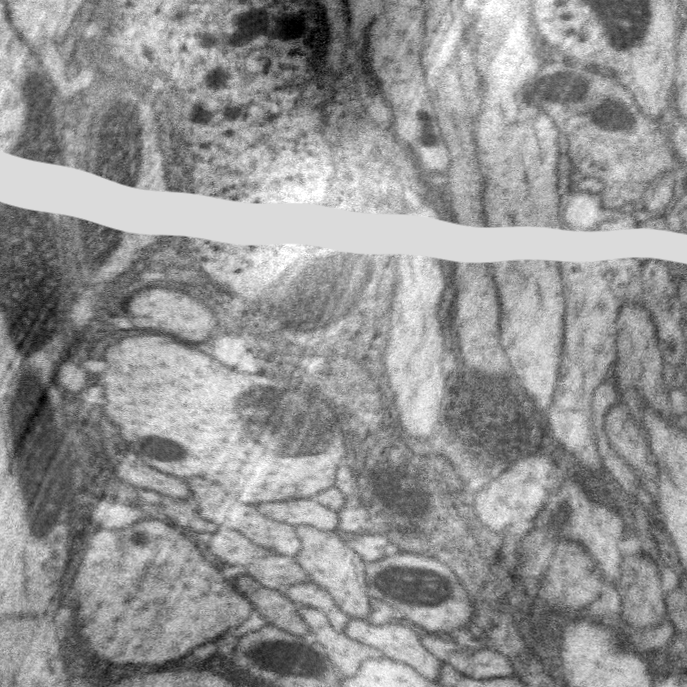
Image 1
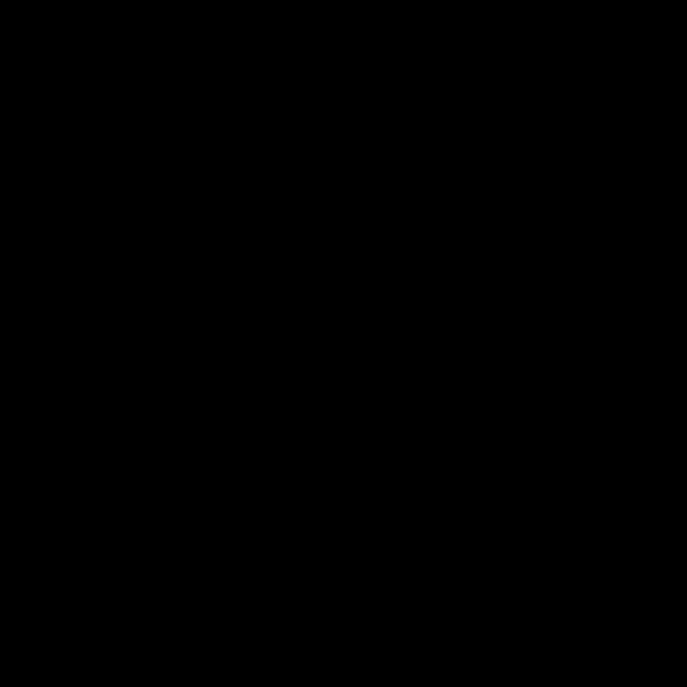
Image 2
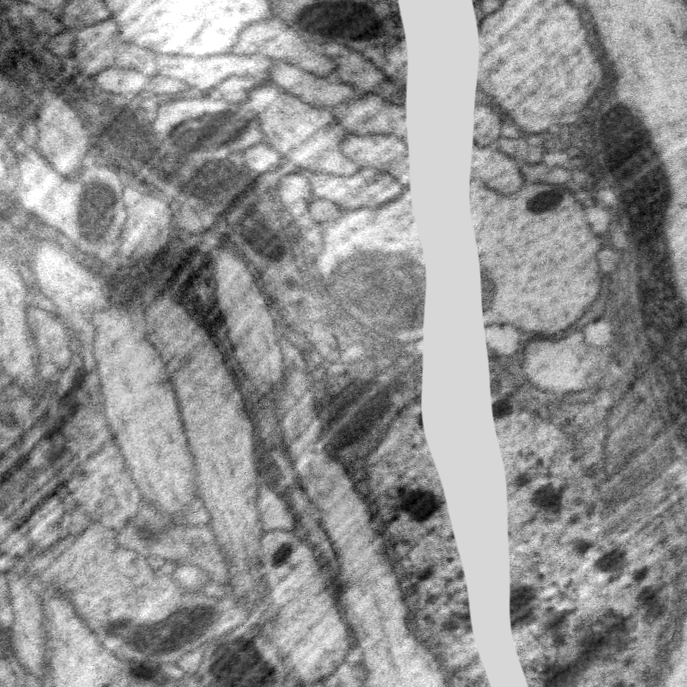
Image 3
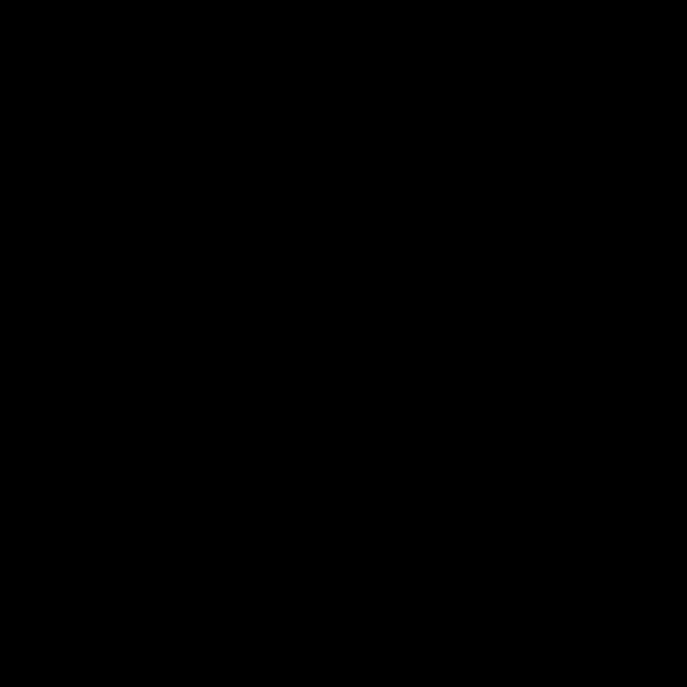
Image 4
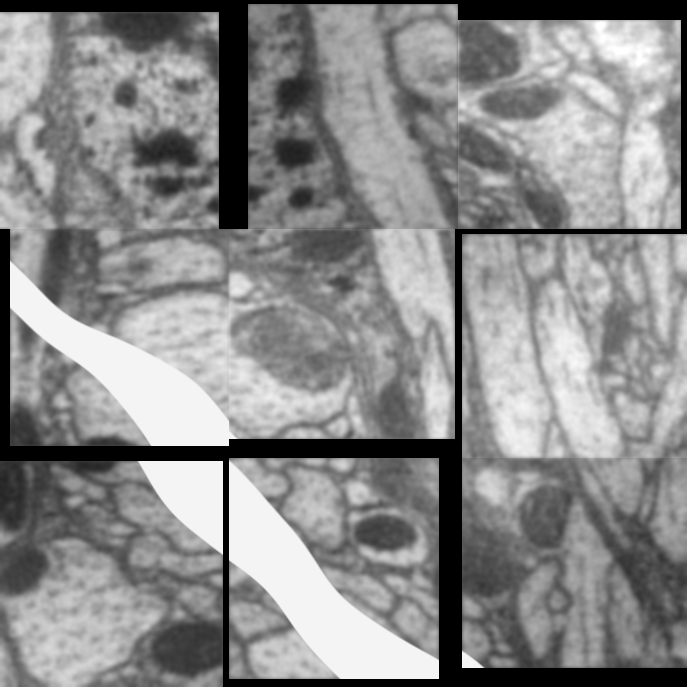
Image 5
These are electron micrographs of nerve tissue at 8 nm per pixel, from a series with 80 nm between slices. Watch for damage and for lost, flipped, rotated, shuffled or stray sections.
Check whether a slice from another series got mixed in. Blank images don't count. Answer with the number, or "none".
none

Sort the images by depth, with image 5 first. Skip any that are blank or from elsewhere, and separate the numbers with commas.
5, 3, 1

